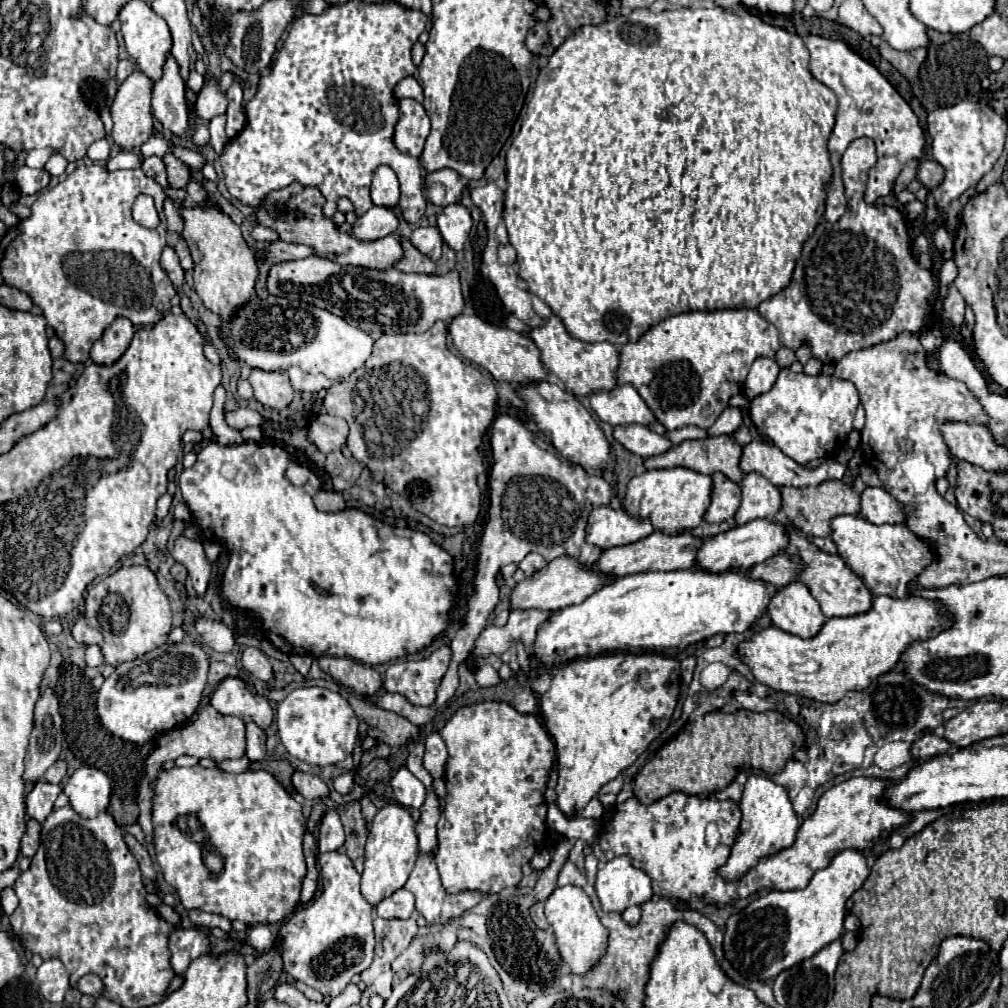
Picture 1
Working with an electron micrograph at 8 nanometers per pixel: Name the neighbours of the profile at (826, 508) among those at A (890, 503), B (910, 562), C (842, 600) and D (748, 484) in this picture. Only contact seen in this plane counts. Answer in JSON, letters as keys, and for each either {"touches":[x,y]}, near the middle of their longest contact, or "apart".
{"A":{"touches":[859,504]},"B":{"touches":[838,515]},"C":{"touches":[798,530]},"D":{"touches":[781,498]}}

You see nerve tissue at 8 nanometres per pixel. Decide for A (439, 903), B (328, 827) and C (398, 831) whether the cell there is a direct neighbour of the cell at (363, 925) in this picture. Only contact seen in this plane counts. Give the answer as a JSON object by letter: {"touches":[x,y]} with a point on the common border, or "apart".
{"A":"apart","B":{"touches":[327,851]},"C":{"touches":[361,893]}}

